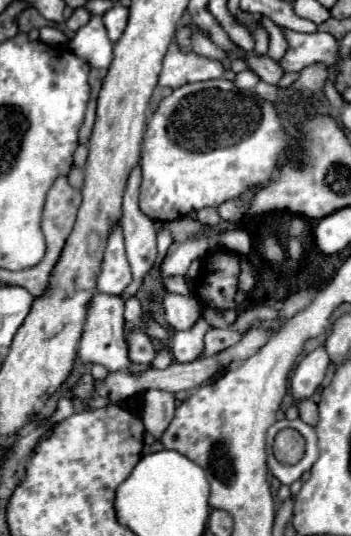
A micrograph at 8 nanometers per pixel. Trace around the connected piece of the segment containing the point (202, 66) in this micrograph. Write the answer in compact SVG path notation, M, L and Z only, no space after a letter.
M171 43L163 59L159 85L175 89L185 83L218 78L224 72L225 68L221 62L205 59L197 53L183 53L175 43Z

